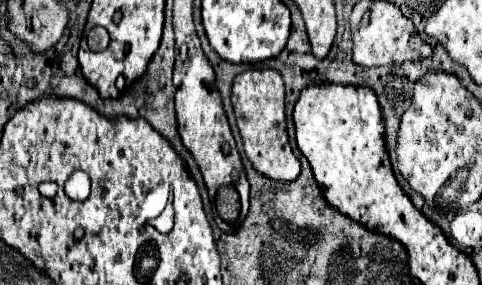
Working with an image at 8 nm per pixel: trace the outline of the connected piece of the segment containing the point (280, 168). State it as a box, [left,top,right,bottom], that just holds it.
[231,70,299,182]

